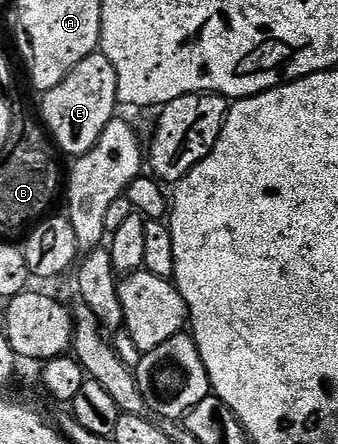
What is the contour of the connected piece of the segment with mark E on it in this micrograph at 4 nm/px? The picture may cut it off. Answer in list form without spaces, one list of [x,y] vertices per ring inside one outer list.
[[[96,50],[86,56],[65,79],[53,90],[42,93],[42,123],[58,151],[64,157],[78,158],[85,155],[93,146],[97,146],[97,138],[101,138],[101,130],[116,119],[119,95],[117,94],[117,70],[113,70],[113,62]]]

